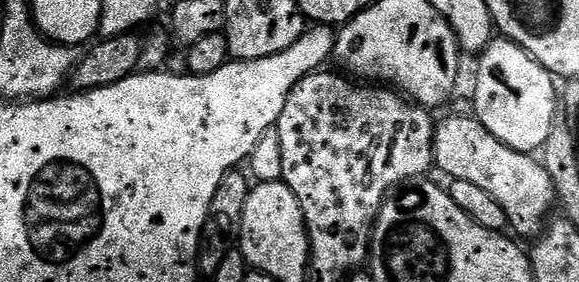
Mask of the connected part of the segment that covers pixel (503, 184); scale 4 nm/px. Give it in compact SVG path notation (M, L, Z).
M475 115L448 116L444 121L439 121L436 124L436 136L432 139L432 158L435 167L440 167L448 178L474 182L474 186L486 190L486 194L490 194L490 198L502 206L511 231L516 231L517 237L535 237L536 216L546 215L552 204L554 208L557 203L556 187L535 155L506 146L494 138L494 134L490 134Z

